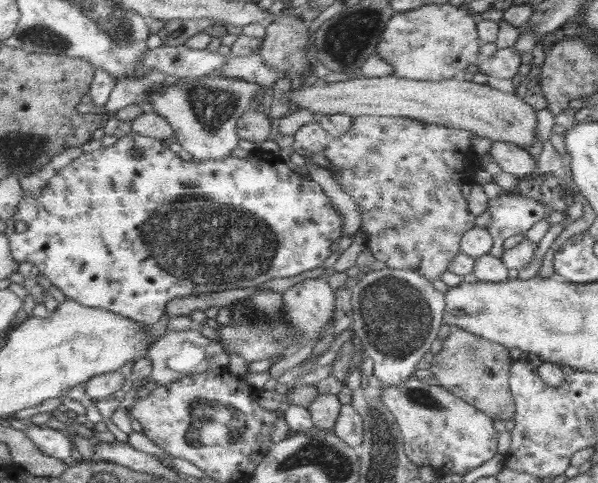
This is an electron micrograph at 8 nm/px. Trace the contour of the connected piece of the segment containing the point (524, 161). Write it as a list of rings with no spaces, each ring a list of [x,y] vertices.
[[[505,141],[492,142],[491,149],[494,161],[502,171],[520,178],[536,172],[536,159],[524,148]]]

